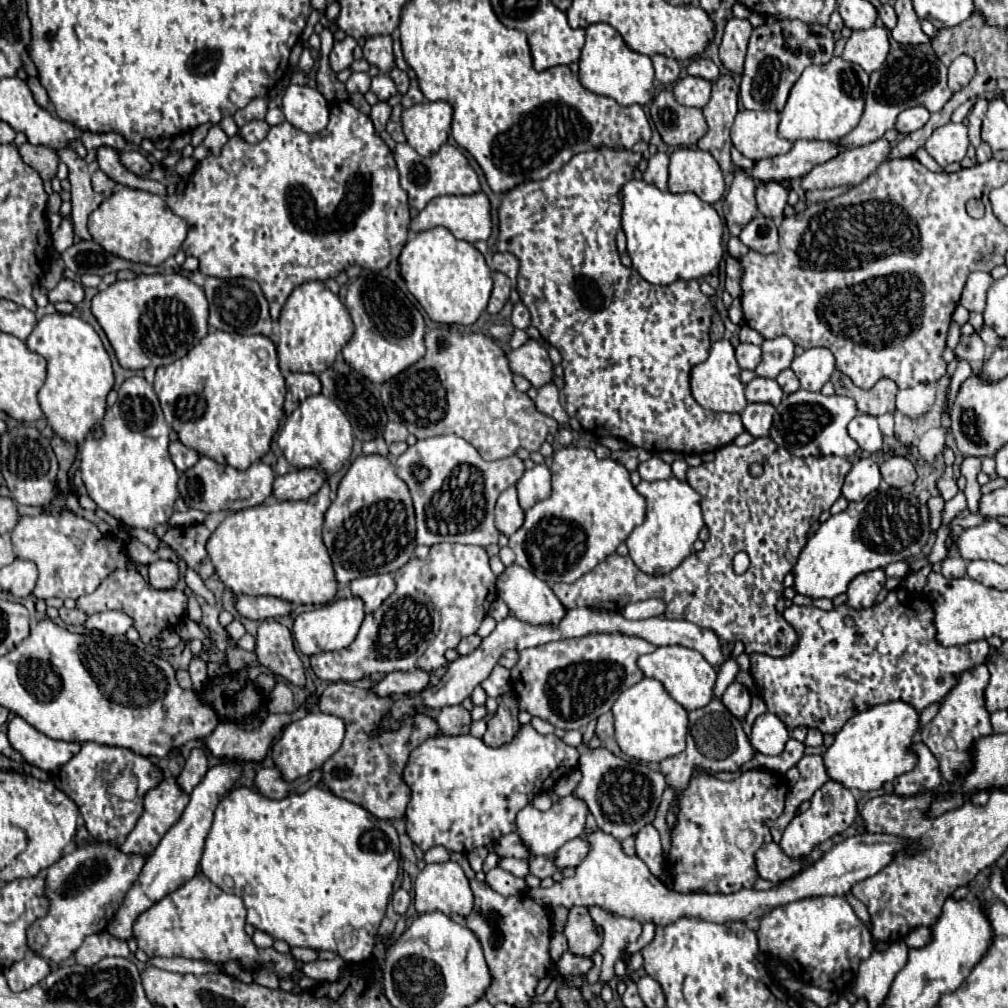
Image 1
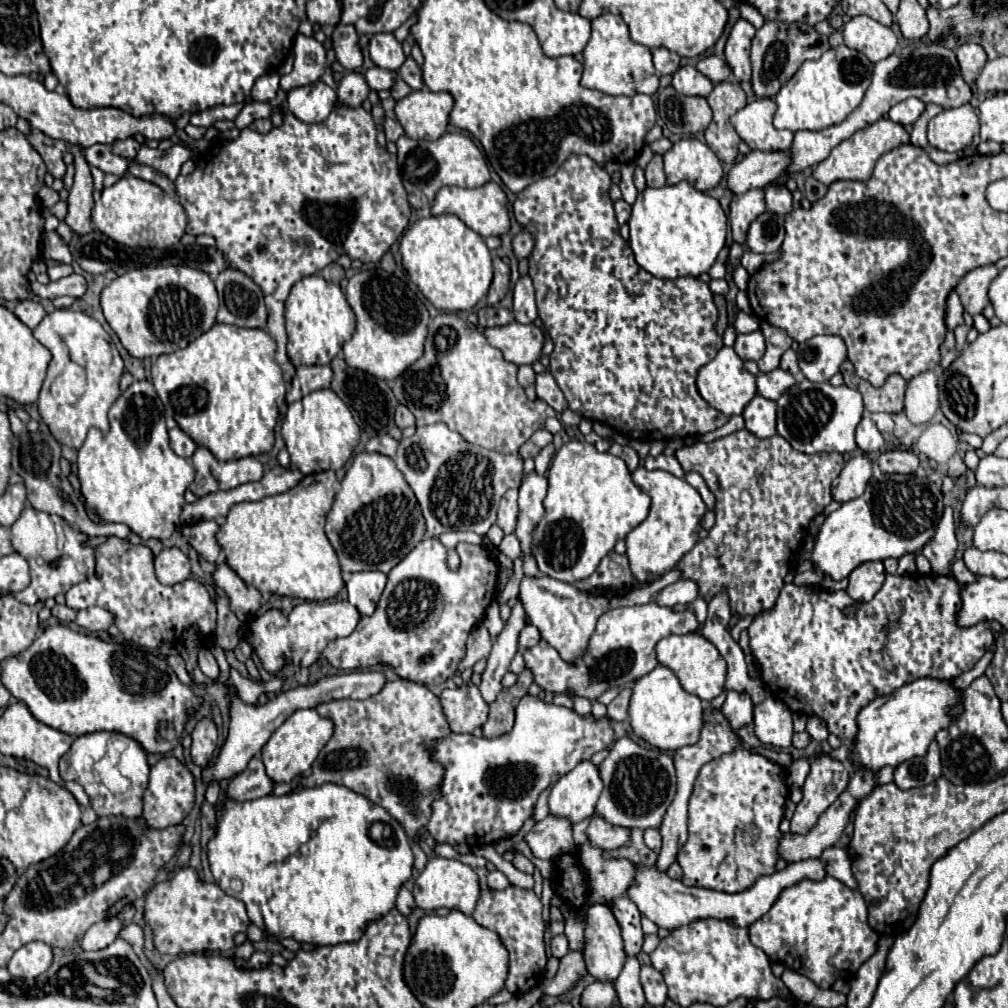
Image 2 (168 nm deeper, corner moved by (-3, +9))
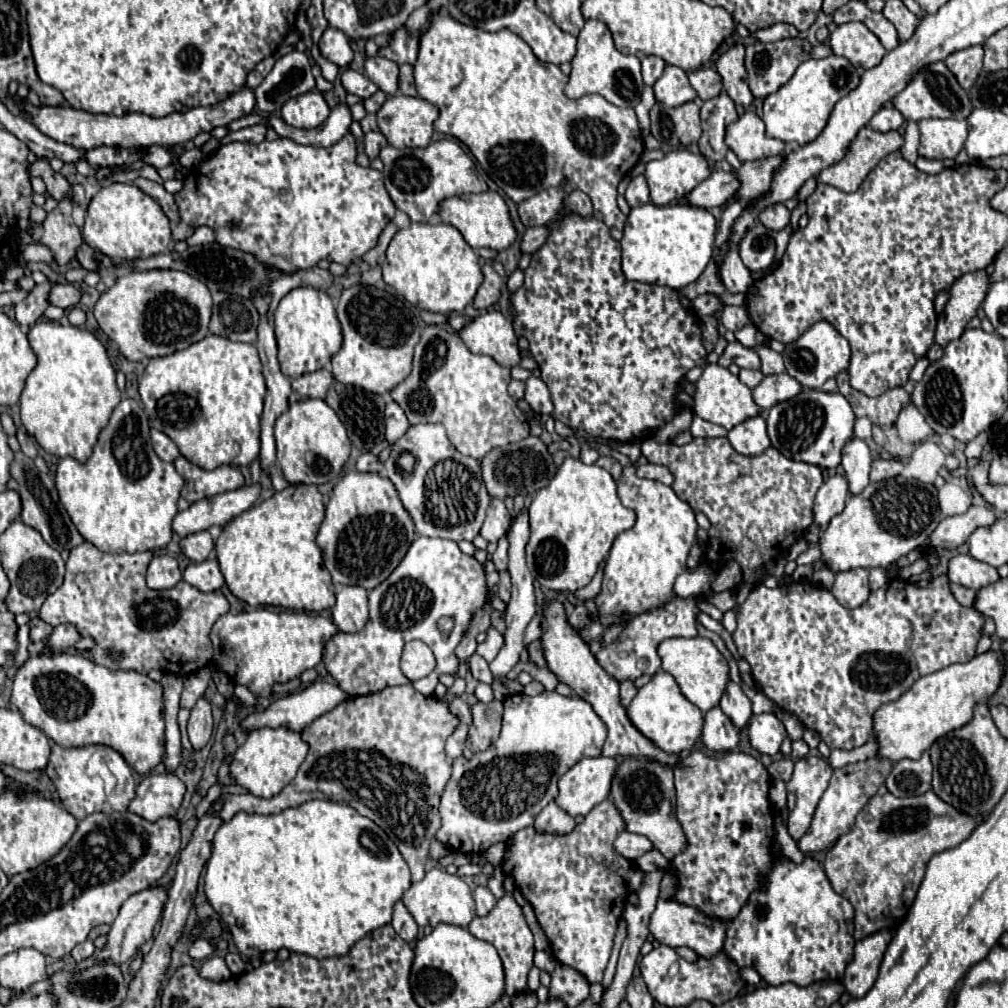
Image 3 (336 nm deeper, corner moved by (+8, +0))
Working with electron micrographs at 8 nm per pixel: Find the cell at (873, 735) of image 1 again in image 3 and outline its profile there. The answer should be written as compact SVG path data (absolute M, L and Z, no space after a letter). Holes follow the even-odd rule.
M997 651L973 657L969 663L955 663L941 671L921 677L899 699L881 705L873 713L873 733L879 743L877 757L897 763L901 759L919 759L939 737L963 727L973 717L973 707L985 703L997 689L1003 675L1003 657Z

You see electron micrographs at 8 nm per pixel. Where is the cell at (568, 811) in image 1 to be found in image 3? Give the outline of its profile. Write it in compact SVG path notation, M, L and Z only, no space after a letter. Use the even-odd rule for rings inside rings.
M589 757L589 759L581 759L575 767L571 767L559 779L559 793L555 797L555 803L565 813L569 813L571 817L587 815L597 803L601 803L601 801L605 801L609 797L609 779L613 779L613 767L617 767L617 763L611 757Z

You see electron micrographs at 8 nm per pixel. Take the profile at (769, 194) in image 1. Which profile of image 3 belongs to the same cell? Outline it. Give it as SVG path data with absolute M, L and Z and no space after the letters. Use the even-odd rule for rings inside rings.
M775 203L775 205L767 205L761 213L759 213L759 221L773 229L773 231L781 231L787 223L789 223L789 209L783 203Z

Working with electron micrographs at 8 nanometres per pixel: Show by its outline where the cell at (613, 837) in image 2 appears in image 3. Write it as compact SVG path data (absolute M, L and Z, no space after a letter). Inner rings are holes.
M627 831L619 833L617 839L615 839L615 843L613 843L615 853L619 853L621 857L625 857L629 861L633 861L633 859L637 859L637 855L643 855L645 851L649 851L649 847L653 847L649 843L649 839L645 839L643 835L627 833Z

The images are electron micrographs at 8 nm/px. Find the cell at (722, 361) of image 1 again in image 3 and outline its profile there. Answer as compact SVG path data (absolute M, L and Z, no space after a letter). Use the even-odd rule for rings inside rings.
M709 363L703 367L701 377L695 381L695 393L693 393L693 411L697 417L711 421L715 425L721 425L725 429L733 429L741 421L753 415L763 415L763 409L755 405L751 397L751 389L739 381L739 377L731 375L729 369L721 367L719 363Z

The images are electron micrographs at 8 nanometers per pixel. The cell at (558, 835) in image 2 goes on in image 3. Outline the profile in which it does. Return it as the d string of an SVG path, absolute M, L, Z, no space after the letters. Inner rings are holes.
M549 803L535 819L535 831L537 833L571 833L575 829L575 819L565 815L555 803Z

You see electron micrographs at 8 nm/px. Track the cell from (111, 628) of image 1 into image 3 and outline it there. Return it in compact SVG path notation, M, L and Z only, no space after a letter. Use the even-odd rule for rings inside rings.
M63 623L63 625L57 625L57 627L53 629L53 635L49 637L49 645L51 645L53 649L57 649L57 651L65 651L65 649L73 647L79 639L81 639L79 631L77 631L73 625Z

